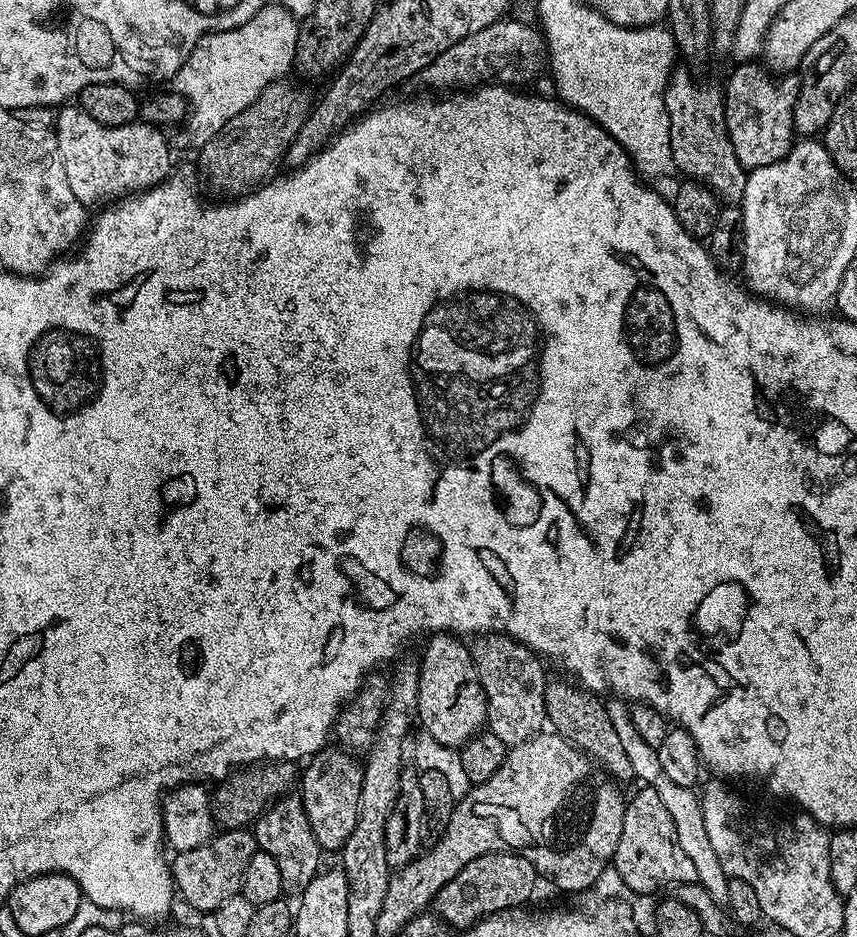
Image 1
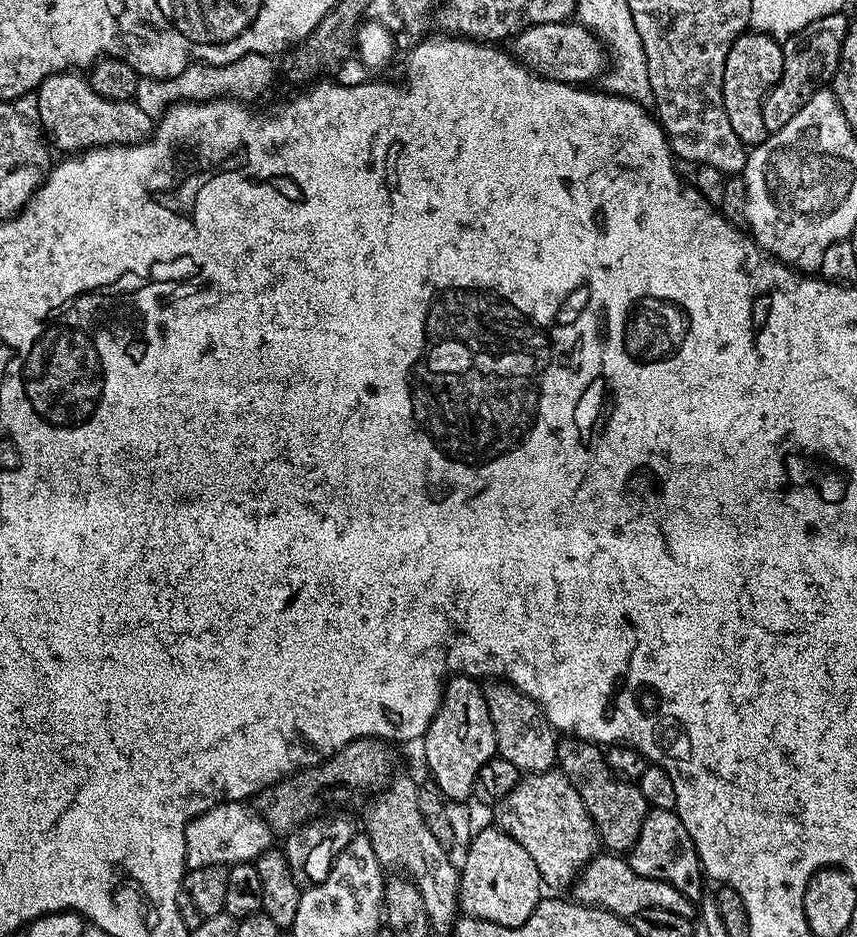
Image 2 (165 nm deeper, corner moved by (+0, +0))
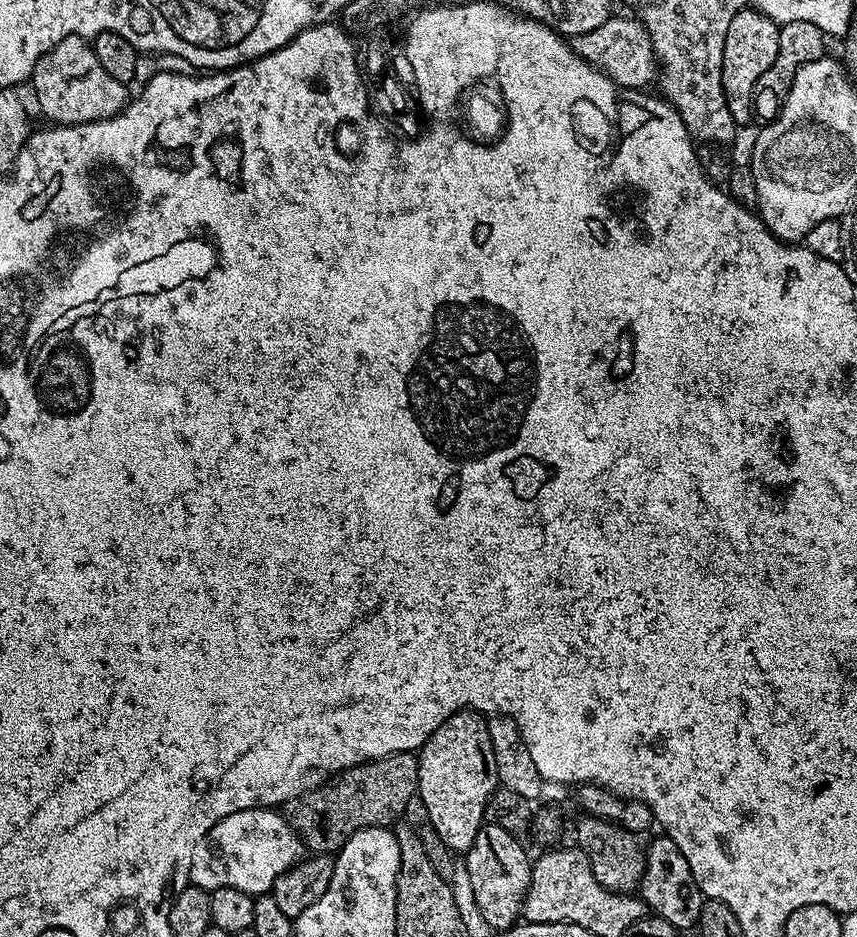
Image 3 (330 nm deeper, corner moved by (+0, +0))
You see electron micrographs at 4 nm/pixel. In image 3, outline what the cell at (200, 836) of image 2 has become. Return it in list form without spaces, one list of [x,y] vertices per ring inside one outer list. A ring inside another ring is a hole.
[[[251,808],[230,814],[222,818],[222,822],[214,825],[210,831],[194,846],[194,854],[190,858],[189,881],[197,888],[203,888],[205,892],[211,894],[219,888],[233,888],[239,892],[244,892],[253,898],[271,893],[272,883],[283,876],[286,872],[291,872],[301,863],[300,855],[306,852],[306,845],[297,836],[291,824],[283,815],[279,816],[279,811],[270,808]]]

